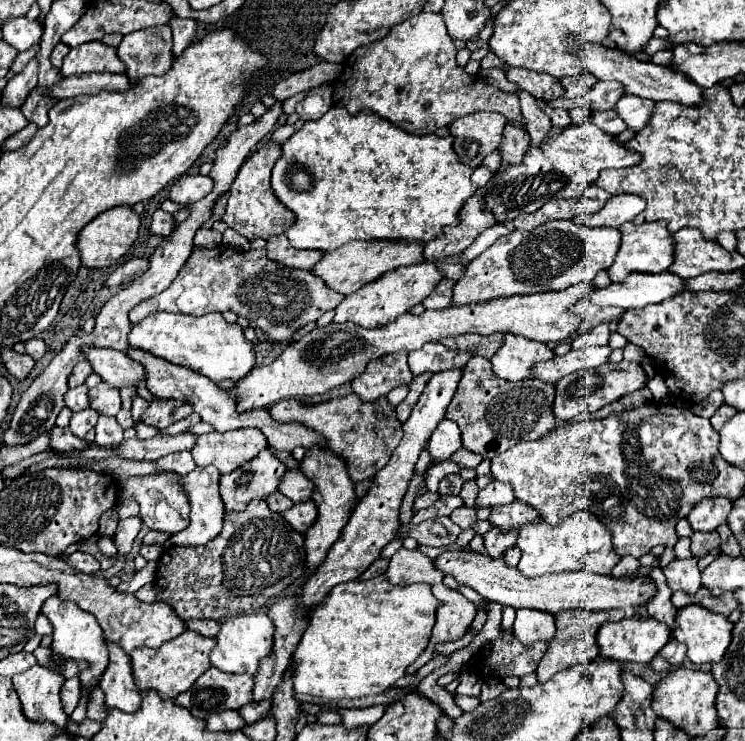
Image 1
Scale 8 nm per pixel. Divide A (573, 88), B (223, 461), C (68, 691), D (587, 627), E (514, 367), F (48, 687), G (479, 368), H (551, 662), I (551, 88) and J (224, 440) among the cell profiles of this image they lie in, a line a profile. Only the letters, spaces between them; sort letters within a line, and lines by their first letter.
A
B J
C
D H
E
F
G
I

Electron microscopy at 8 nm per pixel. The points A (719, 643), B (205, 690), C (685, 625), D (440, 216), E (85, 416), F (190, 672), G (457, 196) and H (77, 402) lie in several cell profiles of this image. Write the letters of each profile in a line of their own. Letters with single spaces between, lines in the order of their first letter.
A C
B
D G
E
F
H

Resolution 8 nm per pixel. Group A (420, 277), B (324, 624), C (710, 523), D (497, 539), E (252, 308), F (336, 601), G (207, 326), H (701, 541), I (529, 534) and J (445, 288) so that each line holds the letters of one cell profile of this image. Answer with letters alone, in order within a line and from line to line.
A
B F
C
D
E
G
H
I
J

